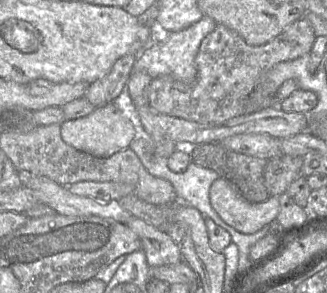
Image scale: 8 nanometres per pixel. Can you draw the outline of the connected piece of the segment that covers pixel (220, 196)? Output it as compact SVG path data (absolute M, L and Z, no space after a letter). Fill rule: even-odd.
M219 177L209 189L210 203L221 219L240 233L253 234L276 220L279 213L279 196L251 203L225 178Z

